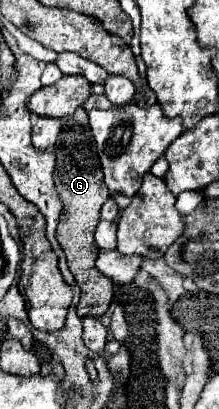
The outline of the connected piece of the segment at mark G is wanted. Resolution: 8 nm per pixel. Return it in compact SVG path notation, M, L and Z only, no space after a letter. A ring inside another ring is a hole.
M78 108L72 116L62 118L62 132L56 140L56 170L54 170L54 184L58 190L58 196L64 204L60 224L56 230L56 240L60 242L68 268L76 278L76 284L80 286L80 302L76 306L76 312L80 318L92 316L100 318L114 296L114 282L104 276L96 268L96 256L100 248L94 242L94 228L100 220L100 208L108 200L108 188L104 184L104 174L98 164L96 154L96 142L88 126L88 114L84 108Z

